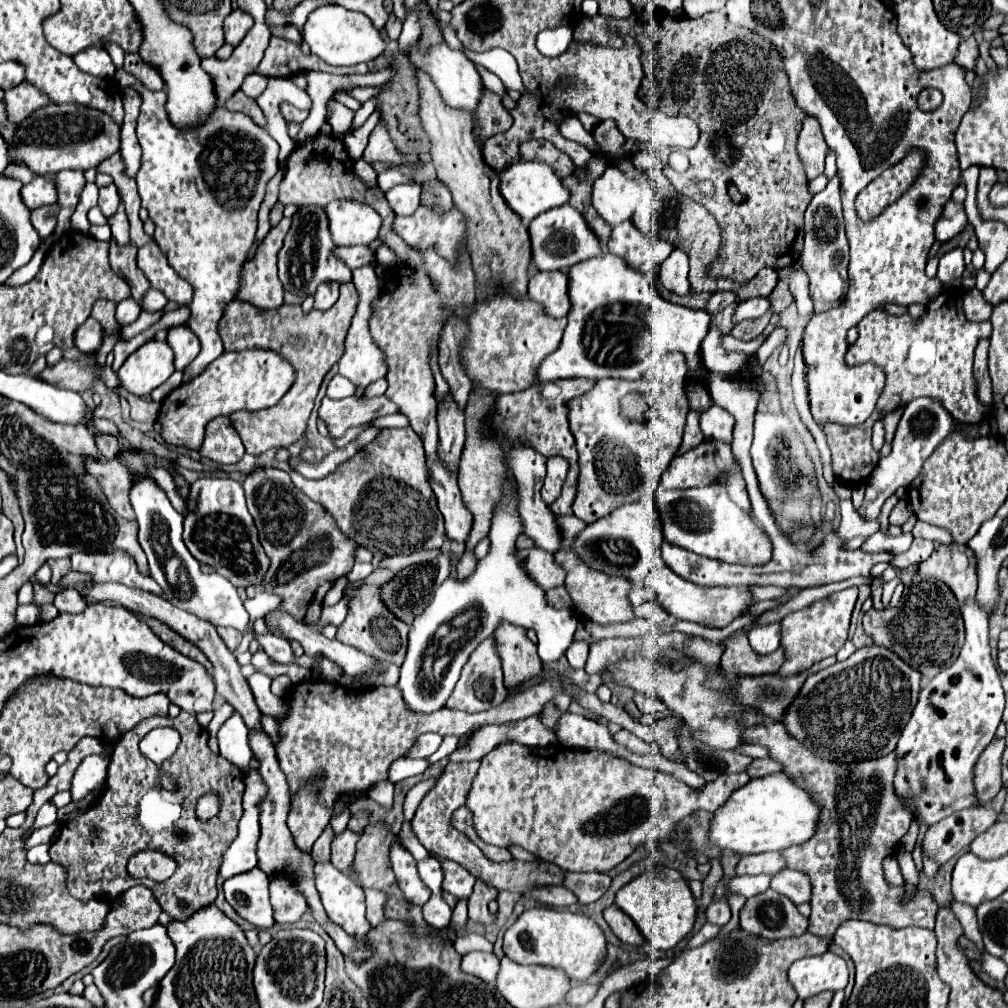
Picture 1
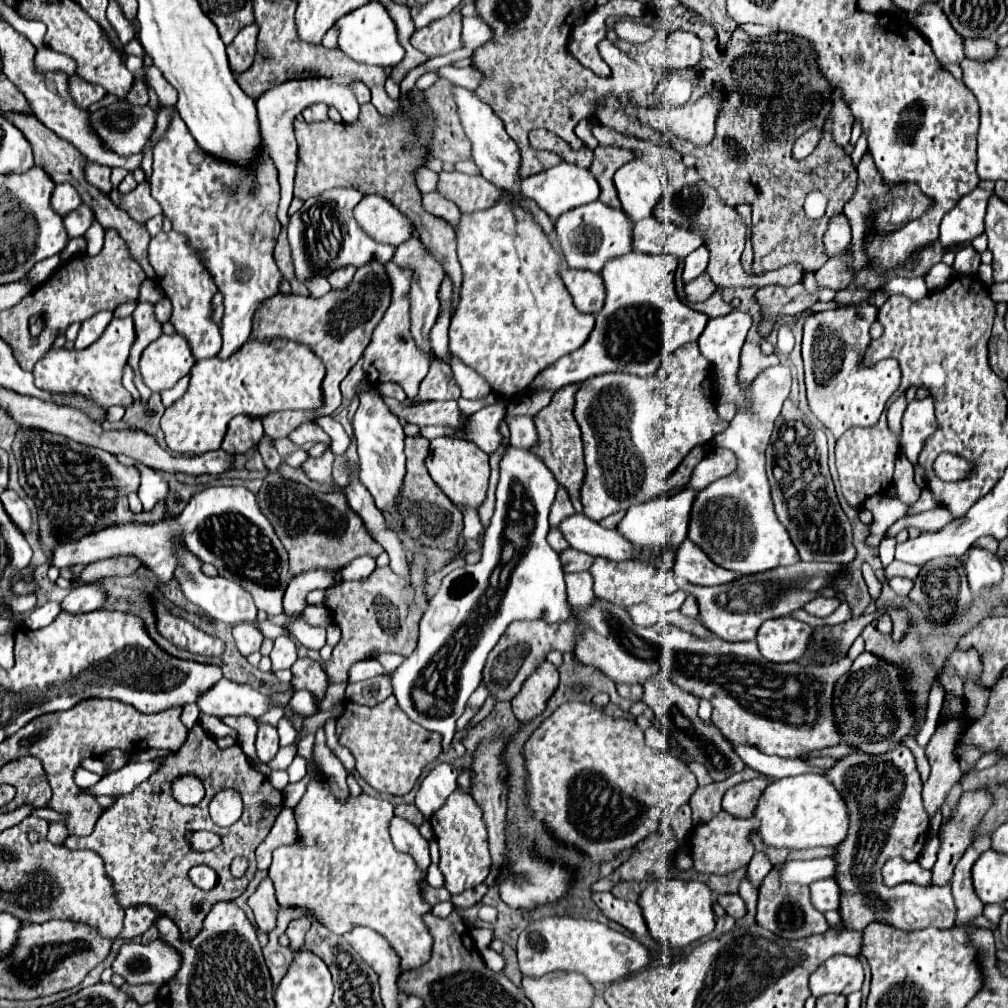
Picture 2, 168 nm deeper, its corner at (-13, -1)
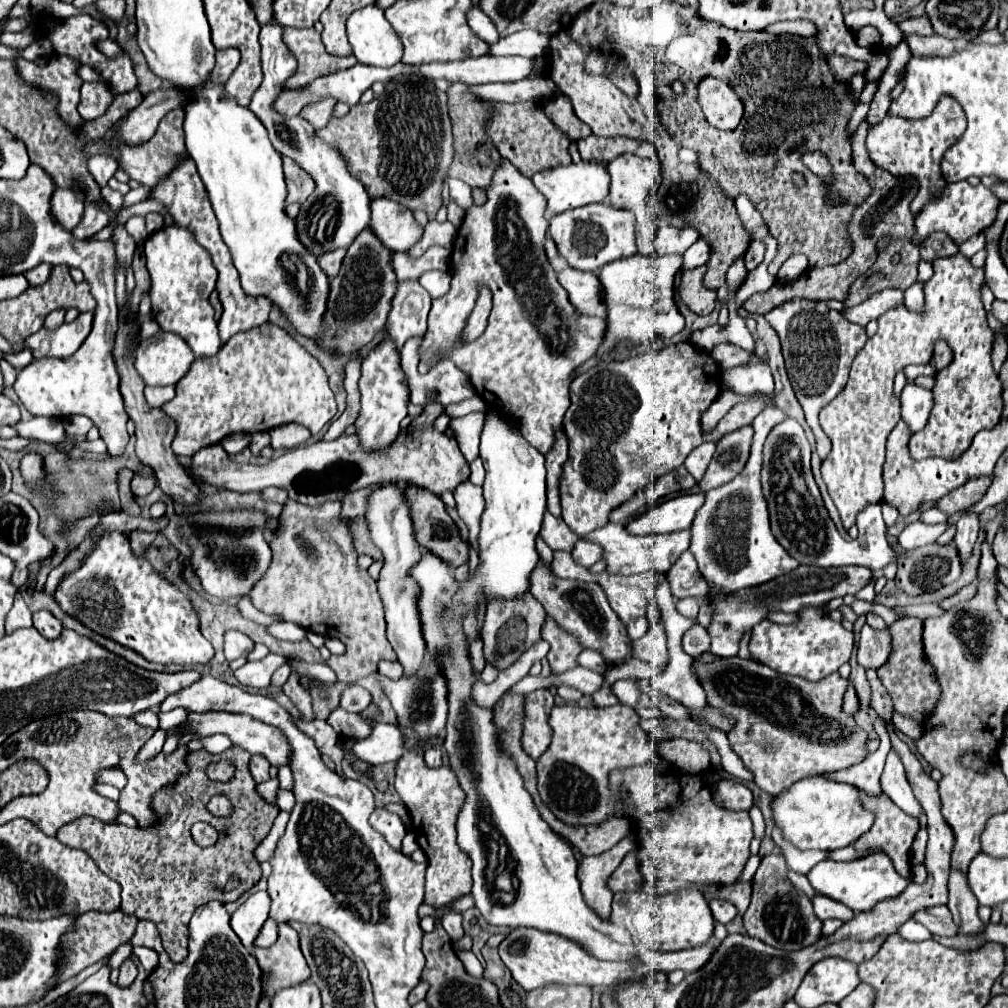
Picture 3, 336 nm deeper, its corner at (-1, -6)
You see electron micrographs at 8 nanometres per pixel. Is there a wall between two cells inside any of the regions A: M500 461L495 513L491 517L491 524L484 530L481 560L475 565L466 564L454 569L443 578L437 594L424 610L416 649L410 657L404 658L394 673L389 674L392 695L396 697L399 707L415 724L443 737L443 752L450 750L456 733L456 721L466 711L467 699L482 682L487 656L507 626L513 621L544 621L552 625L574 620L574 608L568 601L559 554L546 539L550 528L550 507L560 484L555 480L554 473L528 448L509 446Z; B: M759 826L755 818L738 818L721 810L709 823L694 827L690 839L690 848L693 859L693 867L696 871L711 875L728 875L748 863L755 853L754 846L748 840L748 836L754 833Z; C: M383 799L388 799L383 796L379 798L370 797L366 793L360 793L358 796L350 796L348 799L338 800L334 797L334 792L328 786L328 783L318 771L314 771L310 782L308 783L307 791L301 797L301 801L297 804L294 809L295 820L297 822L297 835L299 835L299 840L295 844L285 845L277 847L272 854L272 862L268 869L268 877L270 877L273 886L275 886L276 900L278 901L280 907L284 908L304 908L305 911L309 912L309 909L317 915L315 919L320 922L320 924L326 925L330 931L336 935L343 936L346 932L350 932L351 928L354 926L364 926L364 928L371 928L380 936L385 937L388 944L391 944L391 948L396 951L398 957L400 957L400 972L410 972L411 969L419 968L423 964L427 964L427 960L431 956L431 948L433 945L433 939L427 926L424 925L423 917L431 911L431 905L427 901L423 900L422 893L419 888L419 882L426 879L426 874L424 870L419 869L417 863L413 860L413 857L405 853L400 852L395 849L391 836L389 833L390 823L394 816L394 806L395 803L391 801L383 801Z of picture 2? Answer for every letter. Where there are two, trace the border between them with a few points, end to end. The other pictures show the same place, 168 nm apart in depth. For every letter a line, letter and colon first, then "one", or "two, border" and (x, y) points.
A: one
B: one
C: one

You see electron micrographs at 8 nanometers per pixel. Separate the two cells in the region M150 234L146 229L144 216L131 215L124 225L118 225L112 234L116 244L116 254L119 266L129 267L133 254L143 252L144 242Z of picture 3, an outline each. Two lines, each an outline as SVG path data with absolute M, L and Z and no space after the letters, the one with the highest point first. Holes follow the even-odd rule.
M131 215L124 225L133 241L135 241L136 252L143 252L144 242L150 235L146 229L144 216Z
M118 225L112 234L112 239L116 244L116 254L119 266L129 267L132 264L136 245L132 236L127 232L125 225Z

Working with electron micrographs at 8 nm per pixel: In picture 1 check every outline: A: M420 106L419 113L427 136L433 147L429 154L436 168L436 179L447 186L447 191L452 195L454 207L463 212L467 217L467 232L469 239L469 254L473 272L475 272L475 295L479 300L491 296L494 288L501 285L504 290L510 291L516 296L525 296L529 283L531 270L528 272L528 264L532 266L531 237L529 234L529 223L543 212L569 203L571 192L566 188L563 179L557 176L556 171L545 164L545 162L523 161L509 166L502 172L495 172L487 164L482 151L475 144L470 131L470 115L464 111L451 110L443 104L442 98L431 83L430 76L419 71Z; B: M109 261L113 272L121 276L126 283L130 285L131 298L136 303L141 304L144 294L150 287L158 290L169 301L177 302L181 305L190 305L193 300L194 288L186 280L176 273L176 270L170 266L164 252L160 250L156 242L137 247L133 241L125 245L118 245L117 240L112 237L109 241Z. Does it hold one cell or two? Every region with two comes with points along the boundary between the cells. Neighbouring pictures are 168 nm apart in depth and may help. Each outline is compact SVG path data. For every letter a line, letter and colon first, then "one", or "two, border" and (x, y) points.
A: two, border (499, 172), (499, 192), (501, 196), (528, 225)
B: two, border (138, 247), (136, 251), (136, 264), (151, 286)

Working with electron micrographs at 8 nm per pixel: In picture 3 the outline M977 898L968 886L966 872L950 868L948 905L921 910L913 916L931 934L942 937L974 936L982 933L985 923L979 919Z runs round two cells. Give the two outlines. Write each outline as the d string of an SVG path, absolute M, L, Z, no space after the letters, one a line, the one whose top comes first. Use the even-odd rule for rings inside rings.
M950 868L948 879L948 907L958 926L958 935L974 936L982 933L985 923L979 919L977 898L968 886L966 872Z
M948 905L921 910L913 916L913 920L921 923L933 935L942 937L958 935L958 926Z

